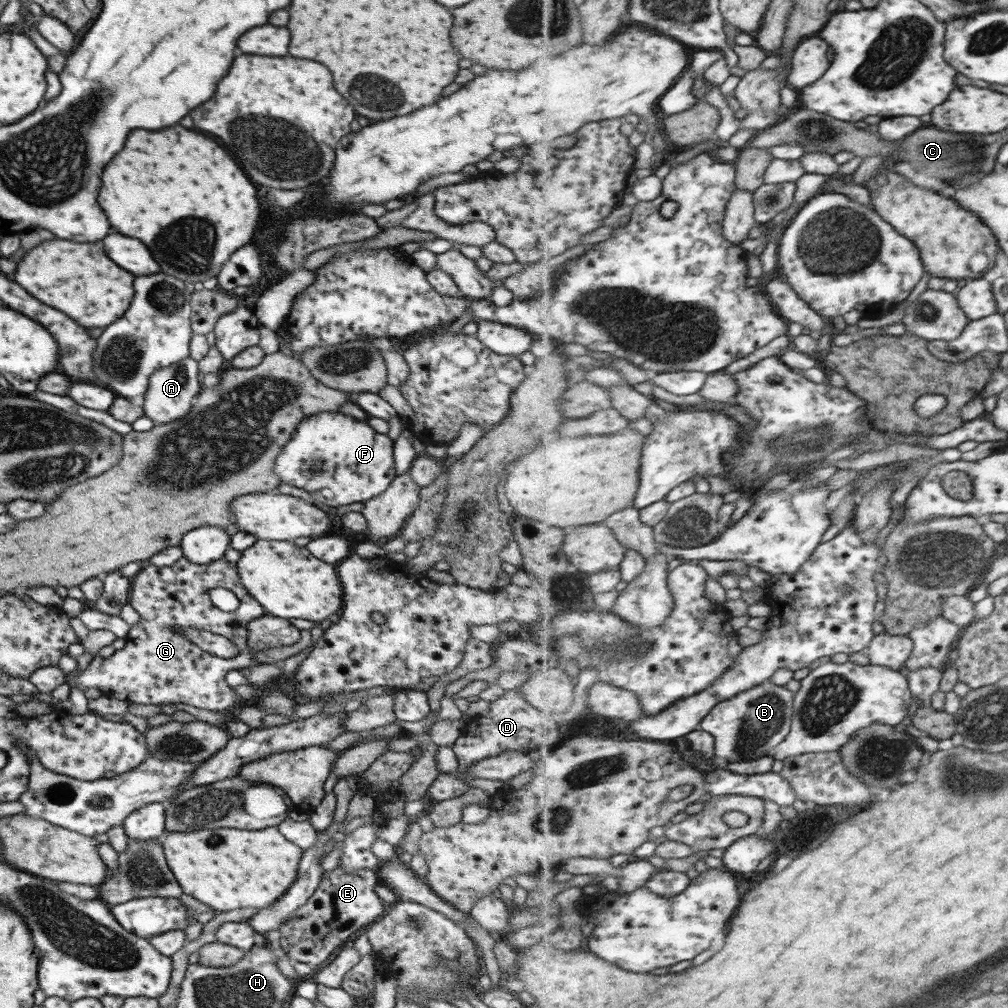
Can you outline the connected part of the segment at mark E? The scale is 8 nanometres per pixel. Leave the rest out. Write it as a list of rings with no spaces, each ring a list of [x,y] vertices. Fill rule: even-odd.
[[[334,867],[324,872],[312,895],[278,926],[274,944],[290,961],[303,962],[317,969],[385,913],[387,907],[375,891],[380,884],[376,874],[366,868],[360,868],[359,872],[343,871],[341,867]]]

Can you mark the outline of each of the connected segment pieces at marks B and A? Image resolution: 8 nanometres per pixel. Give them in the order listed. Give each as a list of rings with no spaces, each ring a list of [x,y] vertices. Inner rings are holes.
[[[767,683],[741,692],[713,707],[700,726],[715,737],[715,752],[719,762],[749,762],[764,756],[774,756],[776,747],[784,743],[792,732],[796,695],[787,690],[785,685]]]
[[[187,355],[179,362],[171,363],[168,367],[161,367],[149,375],[147,390],[140,405],[144,415],[154,422],[154,426],[167,424],[186,416],[195,395],[200,392],[200,384],[196,381],[197,371],[197,363]]]

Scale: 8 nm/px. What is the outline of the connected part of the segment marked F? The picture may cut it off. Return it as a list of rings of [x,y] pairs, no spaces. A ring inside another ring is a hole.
[[[319,412],[301,420],[291,440],[275,458],[275,476],[312,495],[314,503],[337,508],[351,502],[365,502],[380,495],[396,474],[392,457],[392,440],[377,433],[366,421],[339,412]]]

